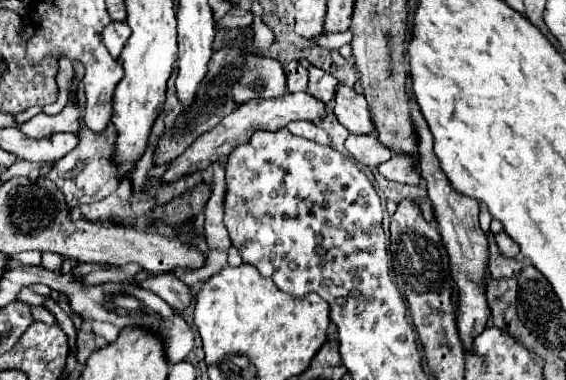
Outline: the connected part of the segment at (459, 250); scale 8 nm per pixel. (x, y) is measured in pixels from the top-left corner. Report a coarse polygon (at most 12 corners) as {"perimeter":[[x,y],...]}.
{"perimeter":[[414,103],[420,175],[450,257],[466,351],[486,329],[488,239]]}

